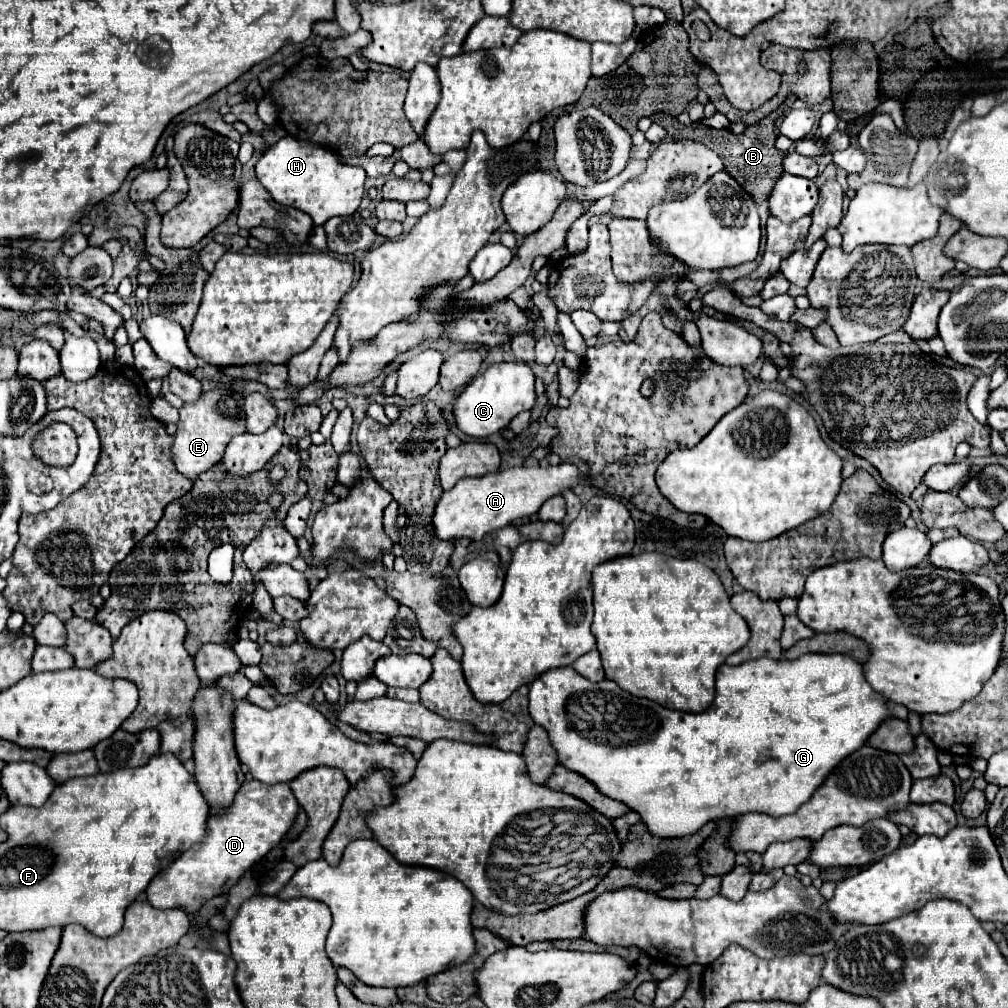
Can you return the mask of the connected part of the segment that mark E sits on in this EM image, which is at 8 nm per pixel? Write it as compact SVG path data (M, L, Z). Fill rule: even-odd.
M211 389L203 393L203 397L197 403L185 403L179 409L179 413L181 413L181 421L177 423L173 457L177 471L187 475L189 479L195 479L199 473L217 465L231 437L247 431L243 397L231 389Z

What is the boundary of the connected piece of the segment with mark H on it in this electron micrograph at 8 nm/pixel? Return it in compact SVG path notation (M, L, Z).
M283 137L255 165L257 179L271 197L287 207L307 213L315 225L327 223L329 217L353 215L359 209L365 191L365 171L339 163L337 155L315 143Z

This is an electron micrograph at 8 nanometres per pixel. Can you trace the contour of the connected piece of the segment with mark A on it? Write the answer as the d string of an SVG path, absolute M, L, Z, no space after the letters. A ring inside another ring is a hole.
M571 463L549 467L511 467L483 477L465 477L453 489L441 495L433 513L433 529L443 541L457 537L481 541L487 533L513 523L513 519L537 513L549 497L573 487L575 481L577 467Z

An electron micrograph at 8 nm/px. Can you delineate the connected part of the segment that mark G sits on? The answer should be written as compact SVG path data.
M803 655L801 659L787 661L787 659L753 659L743 665L721 665L717 669L717 689L713 705L705 713L685 713L685 711L673 711L667 707L657 705L655 701L635 697L623 689L619 689L617 683L603 679L599 683L593 683L585 677L581 677L573 667L557 667L549 669L543 675L539 675L531 687L529 687L529 713L537 725L541 725L549 733L549 741L557 751L559 765L569 767L569 771L577 771L579 775L585 775L585 779L591 779L595 787L609 795L611 799L617 799L625 803L631 811L641 815L641 821L645 823L647 831L655 837L685 837L697 833L705 823L725 819L725 817L737 817L741 813L765 813L765 815L789 815L797 811L803 803L811 799L815 789L821 785L821 781L831 773L831 769L839 763L839 759L845 759L845 755L857 751L865 745L867 737L875 731L875 727L889 717L887 701L871 691L869 683L863 677L863 667L849 659L849 655Z

